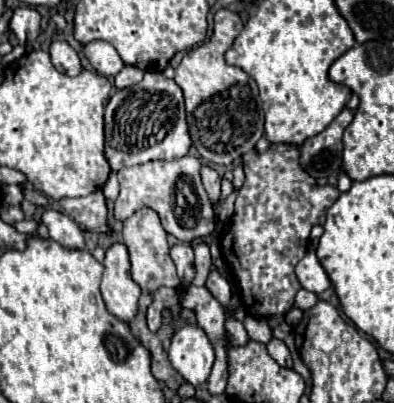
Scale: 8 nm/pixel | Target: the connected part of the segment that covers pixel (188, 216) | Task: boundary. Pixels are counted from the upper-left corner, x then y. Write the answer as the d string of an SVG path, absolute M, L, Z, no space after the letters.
M184 156L176 160L152 160L140 166L122 168L118 172L120 196L114 202L114 218L126 220L138 208L148 206L160 214L164 230L176 236L180 242L190 244L198 238L212 234L216 216L214 206L202 186L200 168L202 162L196 156Z

